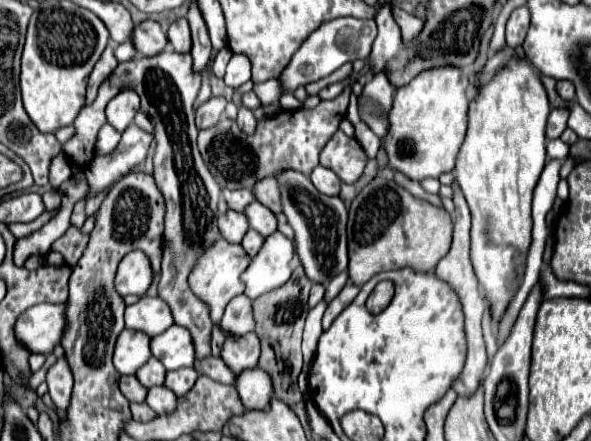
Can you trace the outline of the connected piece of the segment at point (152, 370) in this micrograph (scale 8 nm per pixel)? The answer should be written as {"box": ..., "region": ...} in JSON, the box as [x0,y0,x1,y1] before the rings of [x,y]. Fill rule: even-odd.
{"box":[135,358,165,388],"region":[[[149,358],[137,372],[135,372],[137,380],[145,386],[145,388],[151,388],[151,386],[163,386],[163,380],[165,380],[165,368],[161,366],[159,360],[155,358]]]}

